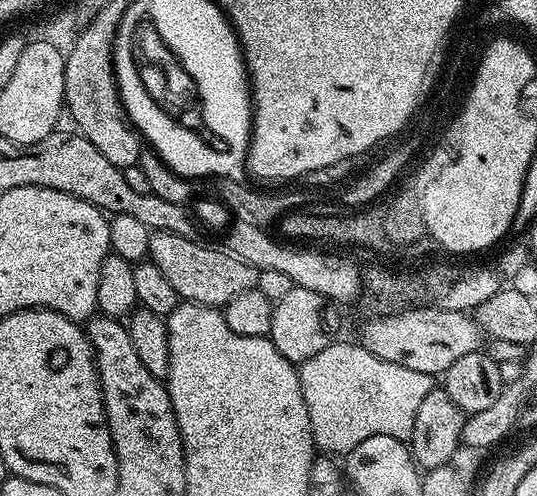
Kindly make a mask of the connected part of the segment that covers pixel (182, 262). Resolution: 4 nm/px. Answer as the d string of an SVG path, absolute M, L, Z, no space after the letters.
M154 231L149 239L147 256L161 271L161 275L169 279L179 298L183 301L194 301L196 305L222 307L241 295L241 291L256 288L260 270L232 257L230 252L222 248L210 249L203 244L202 240L190 241L169 231Z

